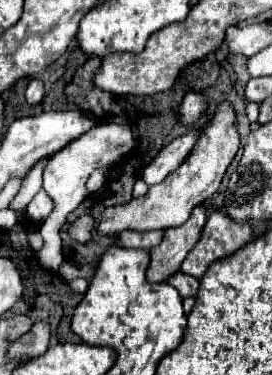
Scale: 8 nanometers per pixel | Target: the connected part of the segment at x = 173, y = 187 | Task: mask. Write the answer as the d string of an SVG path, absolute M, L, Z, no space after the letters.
M221 103L211 123L205 125L203 137L199 137L195 149L185 159L185 163L173 171L163 183L151 185L147 195L139 199L131 199L127 205L113 205L103 211L103 217L97 225L99 235L115 235L121 231L149 231L149 229L167 229L183 225L193 207L201 205L209 199L221 185L223 175L233 161L239 149L239 133L235 127L235 111L229 103Z

